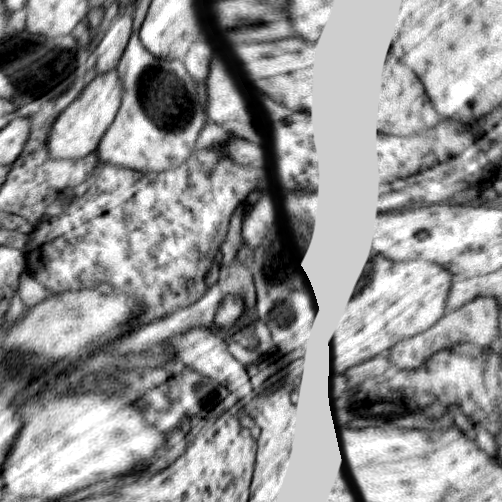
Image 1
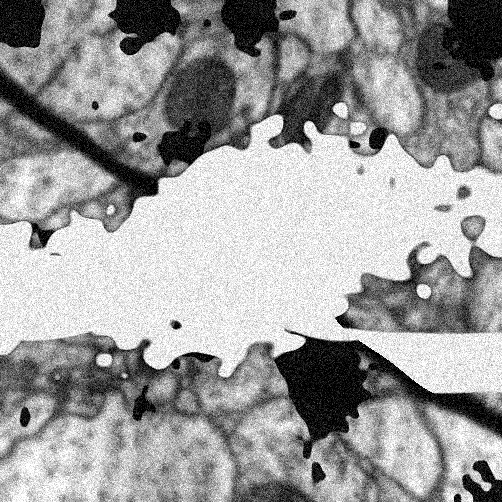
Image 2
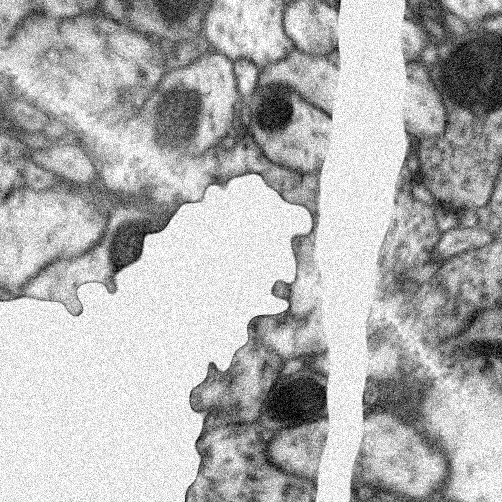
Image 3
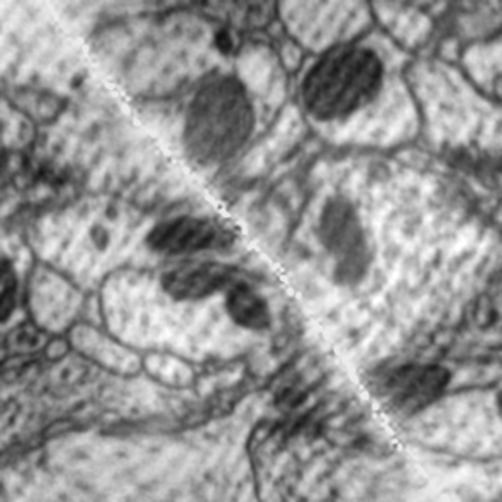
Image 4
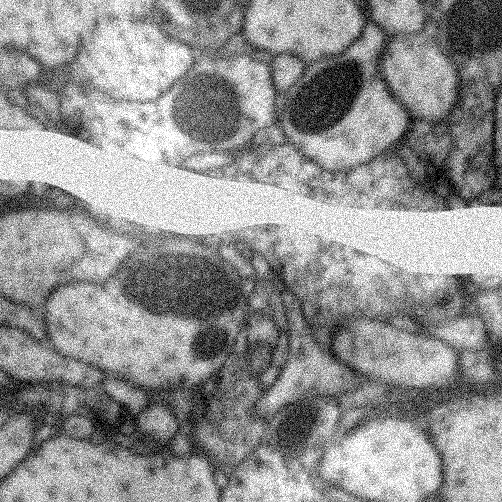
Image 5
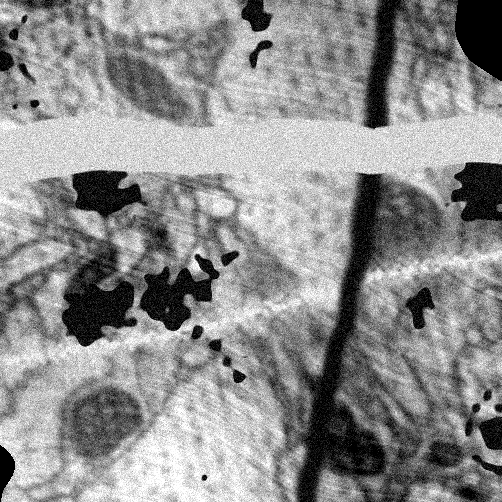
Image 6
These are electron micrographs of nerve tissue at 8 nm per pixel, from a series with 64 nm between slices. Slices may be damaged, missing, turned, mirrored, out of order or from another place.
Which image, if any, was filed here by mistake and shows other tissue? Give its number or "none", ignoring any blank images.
6

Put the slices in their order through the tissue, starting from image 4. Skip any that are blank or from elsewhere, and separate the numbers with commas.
4, 1, 5, 2, 3

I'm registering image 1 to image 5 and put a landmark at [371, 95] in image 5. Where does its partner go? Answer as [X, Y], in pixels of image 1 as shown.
[138, 112]

